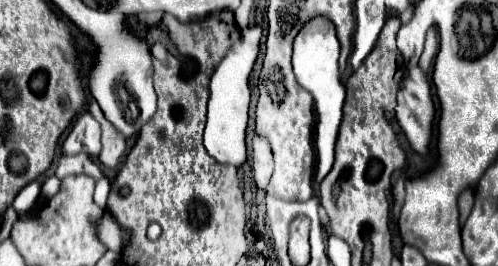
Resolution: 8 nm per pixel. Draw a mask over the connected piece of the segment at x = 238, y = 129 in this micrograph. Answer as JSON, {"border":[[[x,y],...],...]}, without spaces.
{"border":[[[250,26],[242,30],[242,40],[232,44],[210,80],[208,100],[208,122],[204,130],[204,148],[220,164],[242,166],[246,162],[246,126],[250,110],[250,86],[248,78],[260,54],[262,28]]]}

